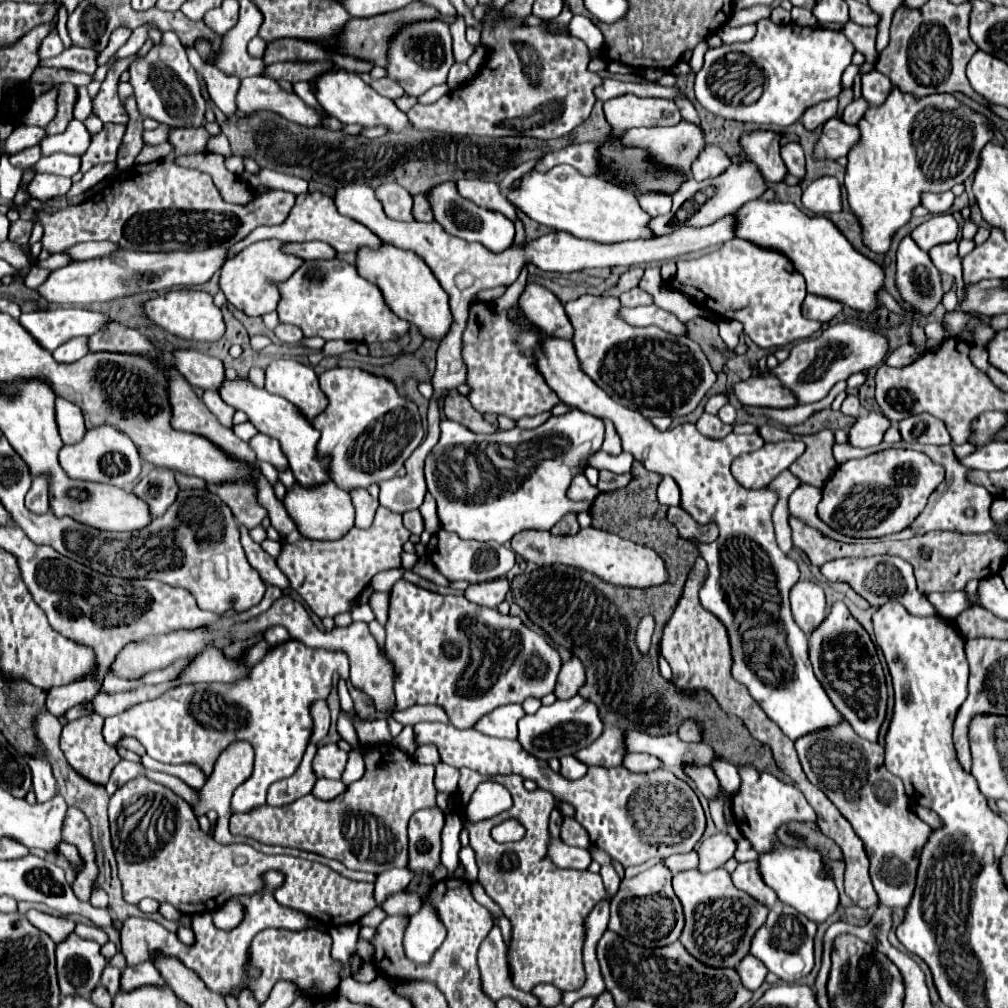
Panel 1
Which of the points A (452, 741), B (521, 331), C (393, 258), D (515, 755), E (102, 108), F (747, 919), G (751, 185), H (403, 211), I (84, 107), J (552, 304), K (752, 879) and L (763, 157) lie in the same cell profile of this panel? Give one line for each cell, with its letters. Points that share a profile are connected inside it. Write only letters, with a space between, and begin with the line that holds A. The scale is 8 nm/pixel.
A D
B
C
E
F
G
H
I
J
K
L

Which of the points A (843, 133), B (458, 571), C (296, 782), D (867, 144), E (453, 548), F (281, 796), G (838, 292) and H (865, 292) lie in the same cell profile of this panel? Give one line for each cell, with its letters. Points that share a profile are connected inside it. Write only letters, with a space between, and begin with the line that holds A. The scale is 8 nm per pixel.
A
B E
C F
D
G H

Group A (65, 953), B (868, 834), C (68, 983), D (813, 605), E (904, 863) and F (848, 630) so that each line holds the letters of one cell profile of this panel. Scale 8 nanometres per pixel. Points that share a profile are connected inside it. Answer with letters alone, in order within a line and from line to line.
A C
B E
D
F

